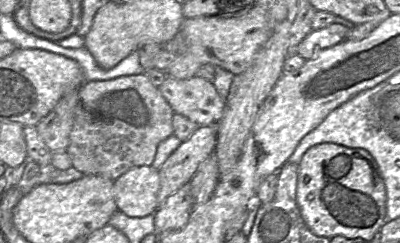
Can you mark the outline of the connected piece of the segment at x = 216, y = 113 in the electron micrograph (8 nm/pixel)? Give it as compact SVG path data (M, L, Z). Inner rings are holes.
M166 76L158 89L175 113L199 126L216 126L223 116L225 100L213 82L202 77L176 79Z

